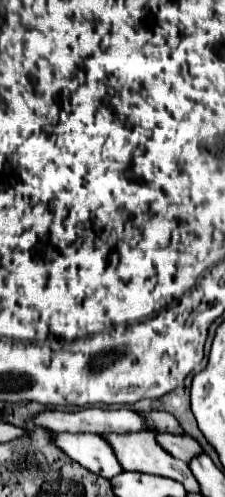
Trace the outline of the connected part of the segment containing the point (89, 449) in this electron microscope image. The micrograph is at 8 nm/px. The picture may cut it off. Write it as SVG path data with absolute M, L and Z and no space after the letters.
M50 433L50 443L64 451L70 459L80 463L82 467L90 469L96 475L102 475L106 479L118 475L122 467L118 467L114 453L106 443L102 443L102 437L92 433Z

